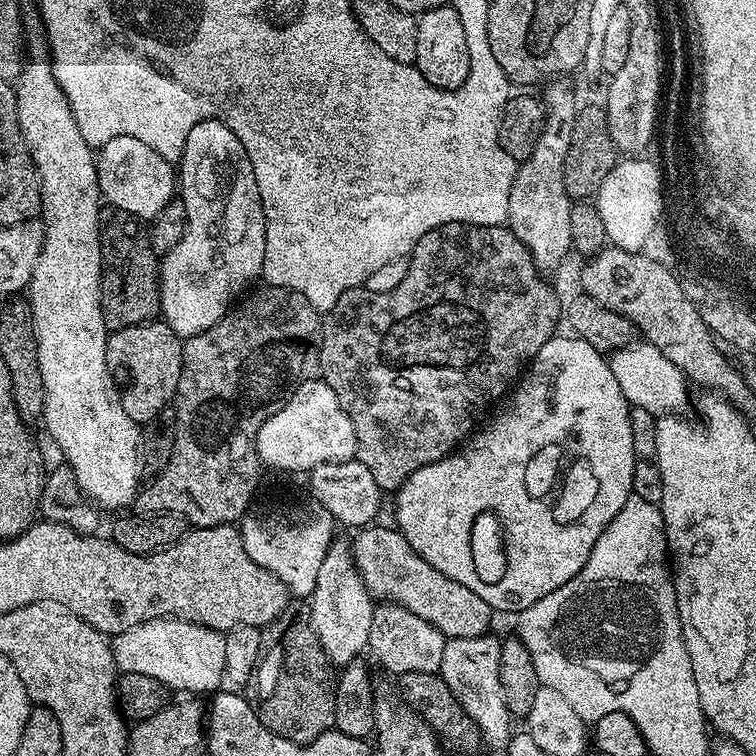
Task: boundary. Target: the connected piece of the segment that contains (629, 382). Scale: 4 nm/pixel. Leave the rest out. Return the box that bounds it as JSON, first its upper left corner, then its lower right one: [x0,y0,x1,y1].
[608,342,690,414]

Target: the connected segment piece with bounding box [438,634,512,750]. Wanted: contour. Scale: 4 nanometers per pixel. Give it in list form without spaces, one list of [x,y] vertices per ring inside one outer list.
[[[485,634],[474,639],[454,639],[445,641],[442,666],[439,675],[451,692],[458,698],[464,712],[480,729],[481,739],[488,747],[505,749],[512,737],[510,723],[512,717],[502,699],[498,663],[501,658],[500,640]]]

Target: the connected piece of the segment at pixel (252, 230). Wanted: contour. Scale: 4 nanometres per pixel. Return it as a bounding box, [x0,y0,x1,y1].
[158,120,266,338]

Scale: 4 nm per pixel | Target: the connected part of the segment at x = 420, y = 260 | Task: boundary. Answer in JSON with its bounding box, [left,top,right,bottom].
[320,224,562,493]

